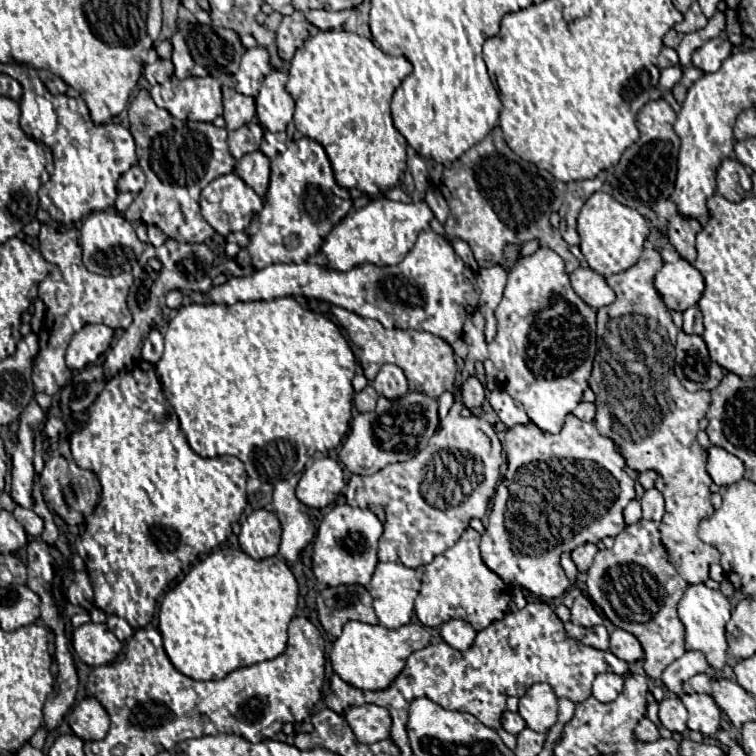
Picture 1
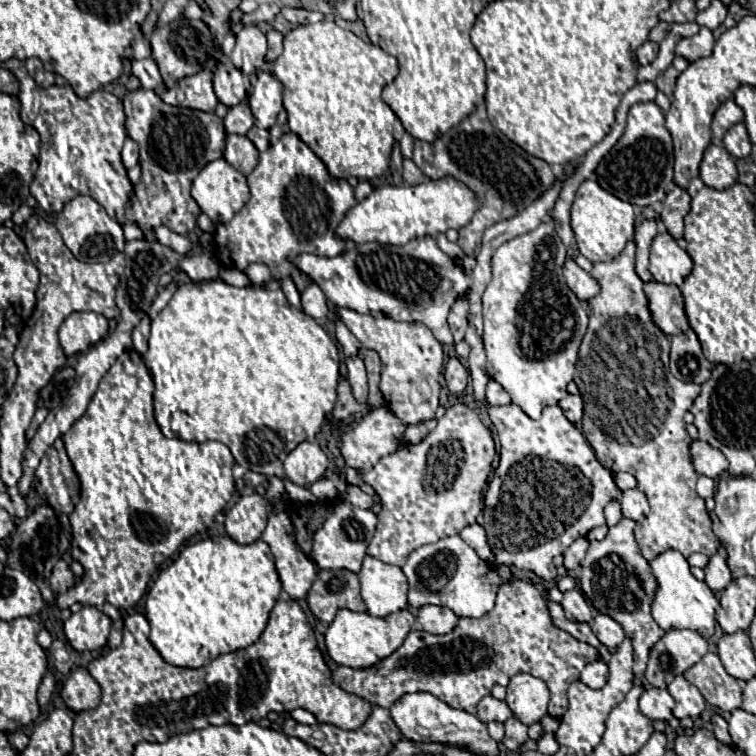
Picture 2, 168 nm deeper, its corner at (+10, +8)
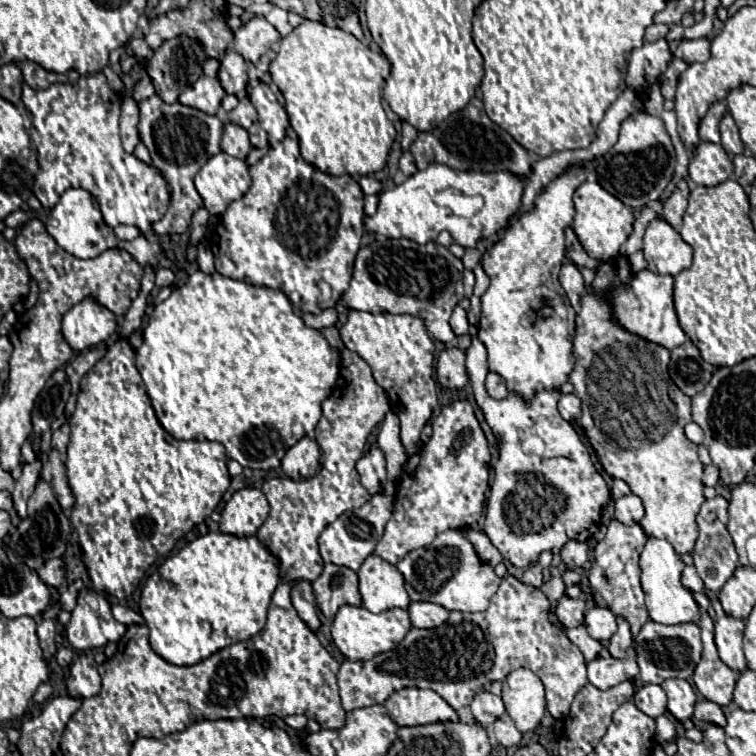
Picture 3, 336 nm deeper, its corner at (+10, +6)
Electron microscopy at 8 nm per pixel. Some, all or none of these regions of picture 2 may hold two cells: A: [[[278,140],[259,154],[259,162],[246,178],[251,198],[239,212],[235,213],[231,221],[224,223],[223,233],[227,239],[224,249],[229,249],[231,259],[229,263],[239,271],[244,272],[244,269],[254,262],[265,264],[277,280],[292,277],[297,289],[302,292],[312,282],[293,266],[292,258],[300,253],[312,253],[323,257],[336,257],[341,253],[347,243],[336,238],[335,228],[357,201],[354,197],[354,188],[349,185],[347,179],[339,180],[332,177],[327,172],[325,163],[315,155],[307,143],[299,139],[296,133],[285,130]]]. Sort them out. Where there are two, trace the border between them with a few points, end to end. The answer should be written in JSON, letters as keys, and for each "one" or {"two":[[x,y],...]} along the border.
{"A":"one"}

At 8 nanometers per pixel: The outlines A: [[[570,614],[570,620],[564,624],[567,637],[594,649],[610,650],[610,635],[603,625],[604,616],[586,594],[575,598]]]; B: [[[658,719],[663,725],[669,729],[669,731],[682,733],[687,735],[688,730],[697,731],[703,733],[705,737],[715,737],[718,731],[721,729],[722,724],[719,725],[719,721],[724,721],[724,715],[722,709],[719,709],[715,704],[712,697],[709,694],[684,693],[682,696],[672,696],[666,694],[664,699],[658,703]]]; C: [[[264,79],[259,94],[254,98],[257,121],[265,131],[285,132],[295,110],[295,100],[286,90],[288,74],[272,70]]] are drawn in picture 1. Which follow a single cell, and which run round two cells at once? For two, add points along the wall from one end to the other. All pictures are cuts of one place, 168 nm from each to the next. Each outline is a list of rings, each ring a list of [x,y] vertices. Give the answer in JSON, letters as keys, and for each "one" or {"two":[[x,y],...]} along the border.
{"A":{"two":[[570,621],[587,627],[602,624]]},"B":{"two":[[680,696],[680,700],[687,712],[686,727],[688,729]]},"C":"one"}

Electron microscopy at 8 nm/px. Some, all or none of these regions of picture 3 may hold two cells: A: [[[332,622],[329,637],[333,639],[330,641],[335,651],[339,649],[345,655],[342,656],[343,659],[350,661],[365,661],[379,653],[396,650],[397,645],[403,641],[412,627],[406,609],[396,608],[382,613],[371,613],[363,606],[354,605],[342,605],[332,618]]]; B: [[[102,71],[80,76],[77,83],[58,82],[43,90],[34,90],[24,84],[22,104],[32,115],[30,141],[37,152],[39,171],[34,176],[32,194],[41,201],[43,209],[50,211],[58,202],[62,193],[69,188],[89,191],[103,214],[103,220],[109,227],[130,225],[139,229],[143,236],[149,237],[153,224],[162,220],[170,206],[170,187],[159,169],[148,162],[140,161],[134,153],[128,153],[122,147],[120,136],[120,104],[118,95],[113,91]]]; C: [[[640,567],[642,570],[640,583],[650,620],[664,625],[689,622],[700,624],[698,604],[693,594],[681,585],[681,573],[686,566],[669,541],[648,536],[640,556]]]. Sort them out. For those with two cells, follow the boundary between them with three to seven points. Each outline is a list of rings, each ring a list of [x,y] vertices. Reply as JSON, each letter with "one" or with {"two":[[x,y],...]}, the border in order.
{"A":"one","B":"one","C":"one"}

